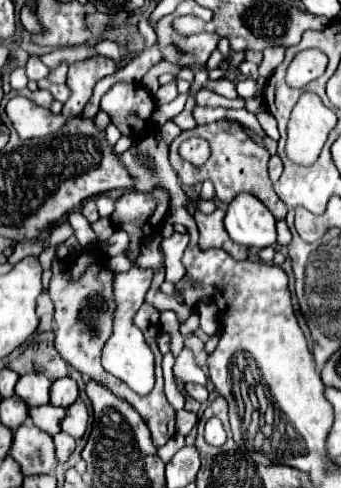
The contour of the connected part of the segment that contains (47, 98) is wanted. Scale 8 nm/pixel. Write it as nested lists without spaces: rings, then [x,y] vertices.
[[[37,90],[37,92],[23,92],[23,96],[31,98],[35,104],[39,106],[45,106],[45,108],[51,108],[51,102],[53,102],[53,96],[47,92],[47,90]]]

